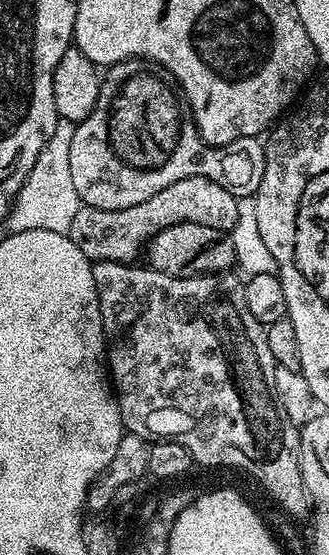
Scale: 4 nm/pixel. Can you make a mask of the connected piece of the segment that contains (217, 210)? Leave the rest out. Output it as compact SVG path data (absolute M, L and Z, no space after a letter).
M191 176L187 180L175 180L175 184L163 188L163 192L155 192L151 200L143 200L143 204L131 204L131 208L104 210L94 206L81 205L75 212L75 220L71 220L69 239L87 256L90 262L127 262L132 263L137 253L146 249L146 243L157 233L175 224L191 221L193 224L210 225L211 228L229 232L236 224L238 215L237 197L223 184L215 184L215 180L207 180L203 176Z

